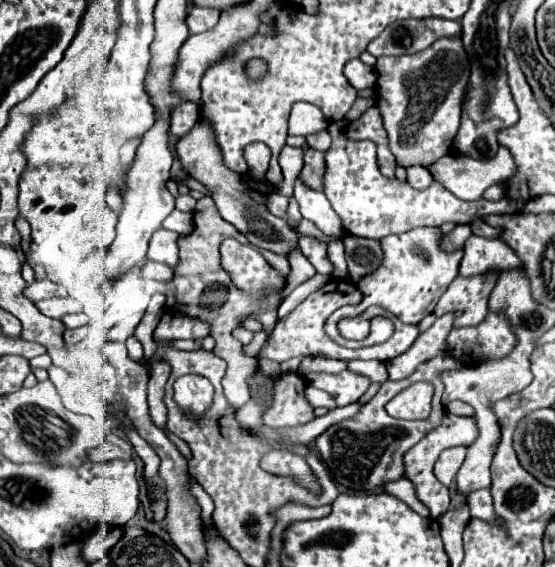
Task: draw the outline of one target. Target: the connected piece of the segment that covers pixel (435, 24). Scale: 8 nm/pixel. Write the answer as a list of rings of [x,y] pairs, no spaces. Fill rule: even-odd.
[[[444,18],[426,20],[398,20],[392,22],[378,38],[368,44],[368,52],[376,58],[396,56],[396,54],[416,54],[428,48],[432,42],[444,36],[457,36],[461,33],[458,21]]]

